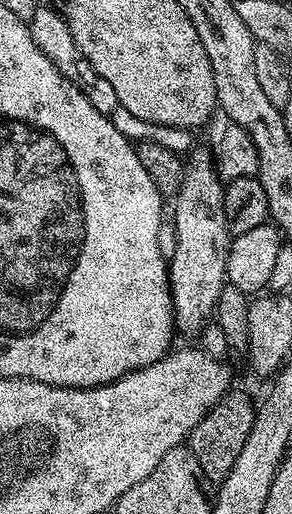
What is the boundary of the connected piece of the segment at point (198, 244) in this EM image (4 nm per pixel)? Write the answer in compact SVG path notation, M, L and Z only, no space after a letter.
M194 152L188 158L181 175L181 188L175 194L177 202L173 205L173 257L168 258L169 289L173 293L173 320L178 334L200 334L217 312L217 304L221 294L226 292L227 259L231 234L227 215L225 214L225 191L223 182L217 176L215 161L205 153Z

